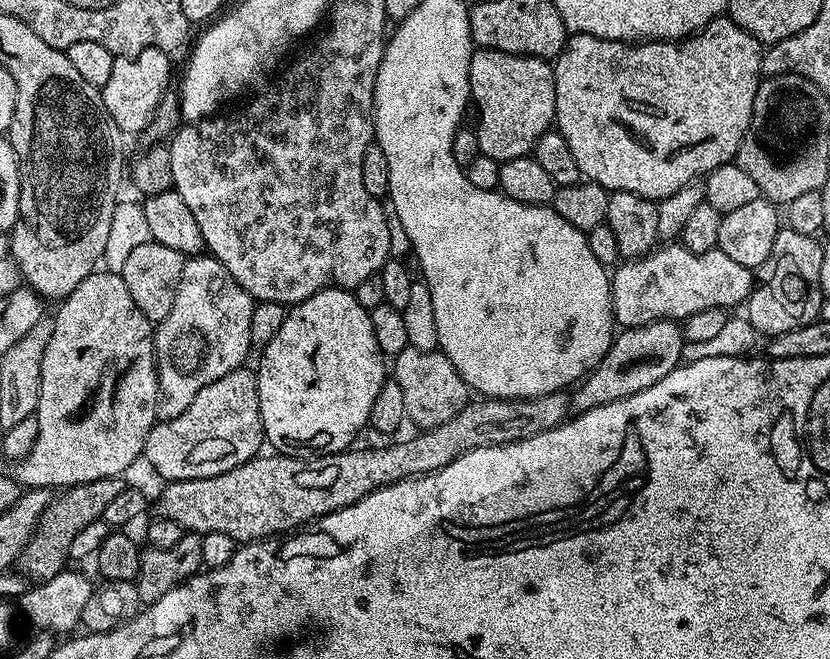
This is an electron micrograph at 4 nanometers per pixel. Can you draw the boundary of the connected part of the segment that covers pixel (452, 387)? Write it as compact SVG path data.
M417 348L402 350L402 354L394 357L391 365L391 375L402 386L402 395L406 402L406 414L411 423L417 424L417 429L427 430L442 426L442 422L450 422L470 402L470 389L468 384L454 370L450 358L437 350L434 352L423 352Z

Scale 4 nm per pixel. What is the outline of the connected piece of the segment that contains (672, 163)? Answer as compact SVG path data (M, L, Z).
M727 15L716 17L701 28L698 34L693 34L683 40L650 40L647 42L629 42L627 40L607 40L606 38L594 38L594 34L582 34L581 32L569 35L568 40L564 43L564 49L554 61L552 73L554 74L554 94L556 95L556 118L554 121L555 127L562 134L562 138L566 138L566 146L570 146L570 154L574 154L574 162L578 162L580 167L581 177L585 181L601 184L603 188L608 189L609 193L613 192L633 192L642 198L653 202L665 200L670 194L674 194L678 190L682 190L682 186L699 181L701 178L707 177L708 173L718 170L718 166L723 164L731 164L735 161L736 151L742 146L744 135L749 132L750 118L754 114L754 94L758 94L758 86L762 79L760 70L760 58L762 55L762 45L759 40L756 40L750 34L746 34L746 30L742 30L742 26L738 26Z

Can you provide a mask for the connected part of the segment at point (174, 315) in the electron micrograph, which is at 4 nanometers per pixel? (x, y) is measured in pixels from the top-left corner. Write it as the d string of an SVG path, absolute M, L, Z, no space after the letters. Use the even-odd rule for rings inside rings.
M201 254L184 261L174 307L154 328L156 341L156 373L160 383L160 420L178 418L194 394L210 382L218 382L222 374L241 367L250 353L250 314L254 307L252 295L211 254Z

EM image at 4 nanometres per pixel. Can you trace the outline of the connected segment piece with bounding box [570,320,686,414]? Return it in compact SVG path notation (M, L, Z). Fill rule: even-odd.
M655 320L646 326L617 331L596 371L589 372L571 393L571 411L579 414L606 402L618 402L646 390L646 386L654 386L654 382L662 382L670 370L680 367L685 343L683 327L674 320Z

